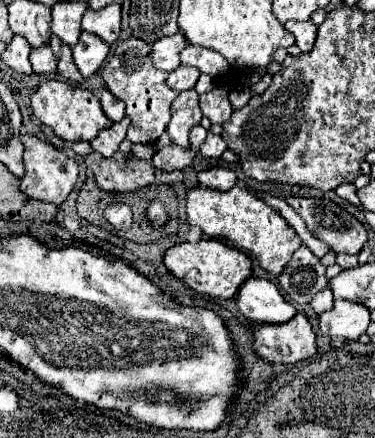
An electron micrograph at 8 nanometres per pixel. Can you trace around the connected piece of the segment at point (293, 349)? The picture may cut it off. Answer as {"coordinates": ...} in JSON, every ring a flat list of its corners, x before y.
{"coordinates":[[304,313,282,325,262,325,252,331,254,349,264,361,298,363,316,353,316,335]]}

